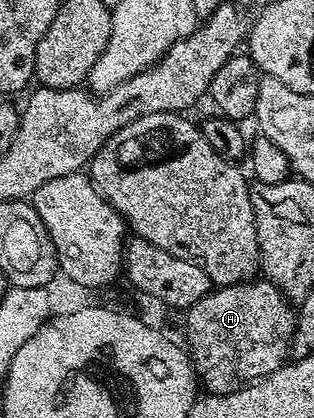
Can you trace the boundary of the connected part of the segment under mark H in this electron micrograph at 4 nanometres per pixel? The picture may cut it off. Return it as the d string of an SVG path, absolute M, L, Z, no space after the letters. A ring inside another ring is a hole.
M253 279L237 285L213 288L211 293L188 308L186 317L189 345L187 348L190 350L192 368L196 370L199 384L203 388L205 385L209 394L233 393L251 385L253 381L262 381L281 369L289 360L296 322L294 305L277 285L267 279Z

